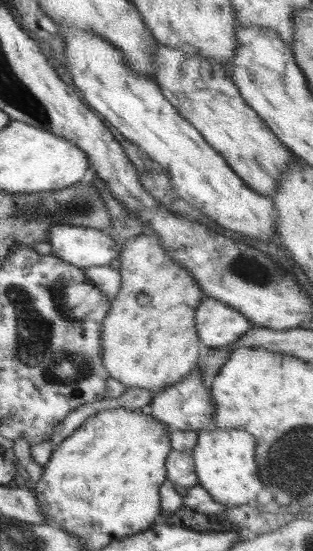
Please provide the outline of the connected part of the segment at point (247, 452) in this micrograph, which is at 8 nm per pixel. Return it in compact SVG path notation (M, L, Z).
M216 428L197 435L192 458L199 485L221 504L239 506L253 501L264 486L258 475L253 435L242 429Z

